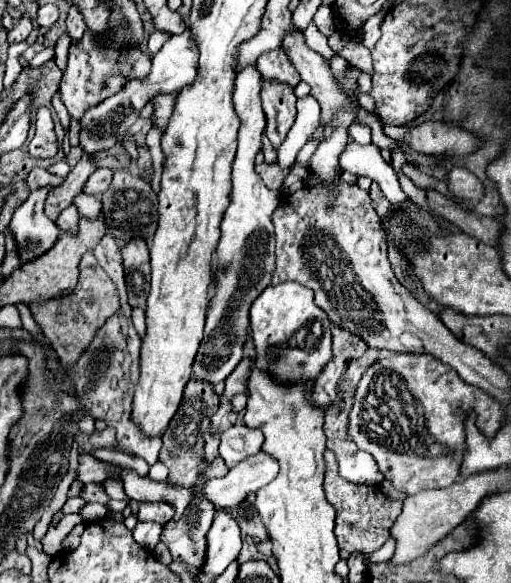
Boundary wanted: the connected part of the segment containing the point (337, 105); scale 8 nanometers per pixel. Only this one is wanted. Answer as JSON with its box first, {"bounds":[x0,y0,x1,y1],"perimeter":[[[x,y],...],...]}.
{"bounds":[283,31,349,137],"perimeter":[[[299,31],[299,35],[287,35],[287,39],[283,39],[283,49],[285,49],[287,57],[291,59],[291,63],[297,67],[301,81],[305,81],[311,87],[311,95],[323,107],[321,121],[325,123],[325,137],[330,137],[331,131],[327,129],[327,123],[331,121],[331,115],[337,113],[339,109],[347,107],[349,101],[335,87],[333,73],[325,65],[323,57],[307,47],[301,31]]]}

